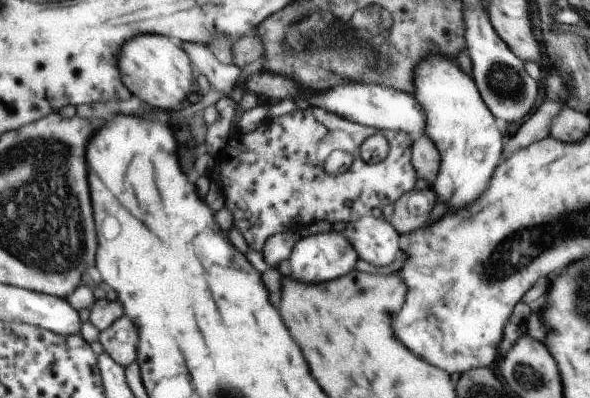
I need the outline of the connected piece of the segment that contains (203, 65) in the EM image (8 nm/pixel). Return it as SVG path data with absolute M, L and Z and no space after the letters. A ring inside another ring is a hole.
M194 42L181 43L184 51L192 59L193 66L198 73L205 76L209 86L223 94L229 94L238 81L241 69L234 65L221 65L208 51L205 44Z

